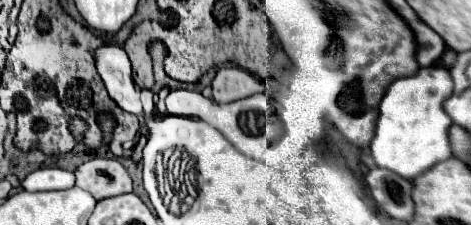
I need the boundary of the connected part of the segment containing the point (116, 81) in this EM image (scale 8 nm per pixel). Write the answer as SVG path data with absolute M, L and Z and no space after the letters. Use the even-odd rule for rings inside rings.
M103 43L93 51L96 68L109 91L109 97L125 111L138 116L144 124L142 117L141 89L133 81L131 61L127 53L117 53L121 45L117 43Z

